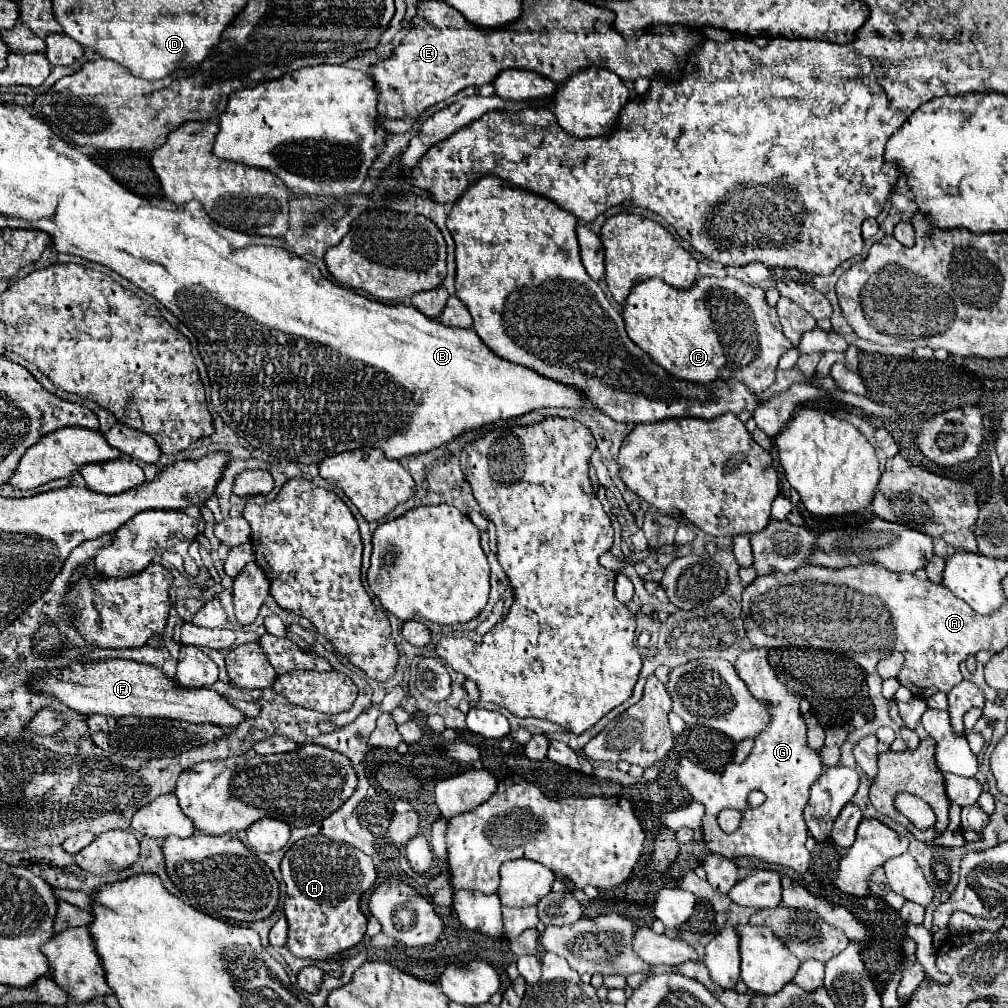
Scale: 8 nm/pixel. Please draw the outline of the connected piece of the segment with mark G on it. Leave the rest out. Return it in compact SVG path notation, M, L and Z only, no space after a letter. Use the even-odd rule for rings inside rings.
M753 647L741 653L735 661L735 669L755 697L771 703L769 727L755 737L753 753L745 759L745 763L727 763L723 771L711 771L705 769L699 759L677 761L677 783L685 787L695 801L705 805L703 837L711 853L727 859L737 859L745 855L757 857L759 861L785 865L799 873L805 873L809 869L811 853L805 849L809 833L803 821L803 809L809 801L809 787L823 771L819 751L807 749L807 725L799 711L801 699L777 681L775 671L767 661L765 647ZM753 789L761 789L765 793L765 803L761 803L759 807L747 805L747 795ZM727 807L739 809L743 813L741 827L735 833L725 833L717 825L717 813Z

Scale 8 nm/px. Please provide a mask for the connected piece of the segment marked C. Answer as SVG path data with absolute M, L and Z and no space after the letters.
M701 277L691 289L673 289L663 279L647 279L639 283L623 309L625 327L633 343L641 345L661 367L673 377L697 383L711 383L713 379L735 379L749 387L755 395L775 383L775 369L781 355L793 349L793 343L785 339L781 323L773 307L765 301L765 291L757 285L747 285L731 277Z

